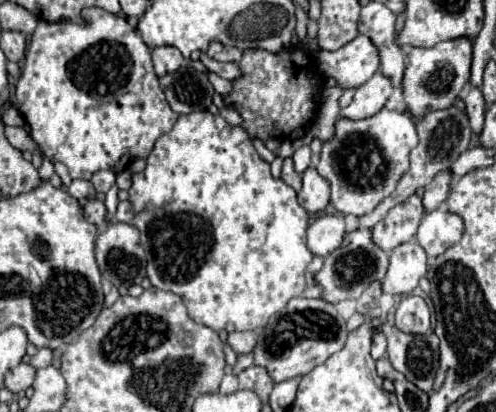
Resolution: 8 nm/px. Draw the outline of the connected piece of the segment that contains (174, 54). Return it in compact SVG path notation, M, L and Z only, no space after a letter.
M159 46L153 50L153 64L155 64L155 74L163 76L167 72L175 72L183 64L183 56L177 48Z

